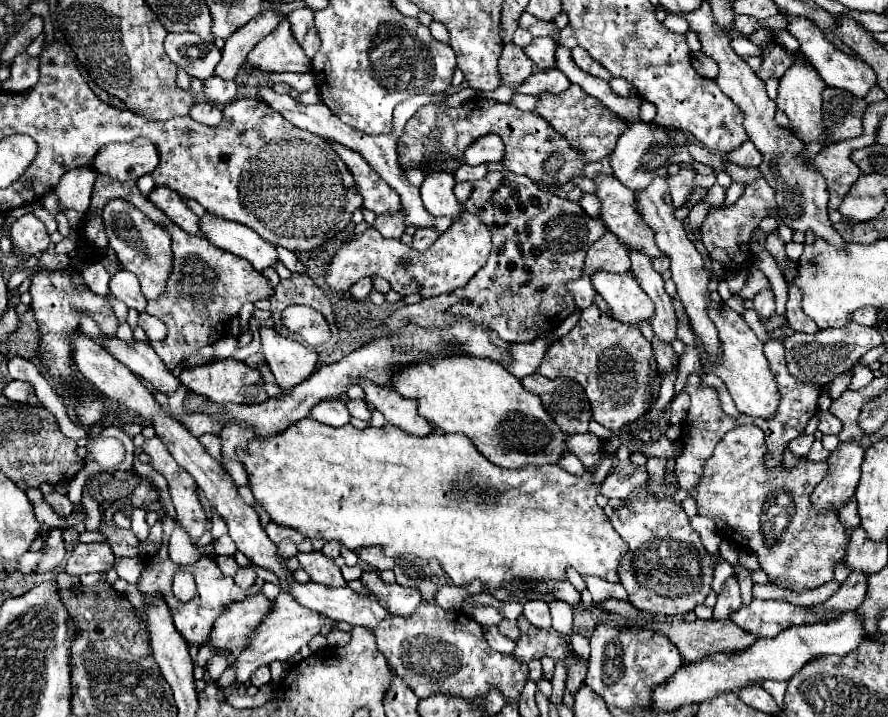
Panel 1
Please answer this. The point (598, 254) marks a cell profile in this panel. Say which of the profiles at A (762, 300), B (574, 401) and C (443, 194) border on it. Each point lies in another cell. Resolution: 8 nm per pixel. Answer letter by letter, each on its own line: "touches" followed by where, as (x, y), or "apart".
A: apart
B: apart
C: apart

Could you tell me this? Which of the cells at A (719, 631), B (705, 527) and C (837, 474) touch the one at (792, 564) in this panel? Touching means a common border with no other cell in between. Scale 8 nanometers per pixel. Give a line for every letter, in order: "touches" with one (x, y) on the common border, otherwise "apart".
A: apart
B: touches (714, 523)
C: touches (814, 489)

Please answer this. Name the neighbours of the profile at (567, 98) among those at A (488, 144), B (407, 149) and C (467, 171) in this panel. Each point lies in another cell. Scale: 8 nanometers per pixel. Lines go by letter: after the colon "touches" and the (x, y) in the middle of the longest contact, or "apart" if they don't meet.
A: apart
B: touches (561, 134)
C: apart

